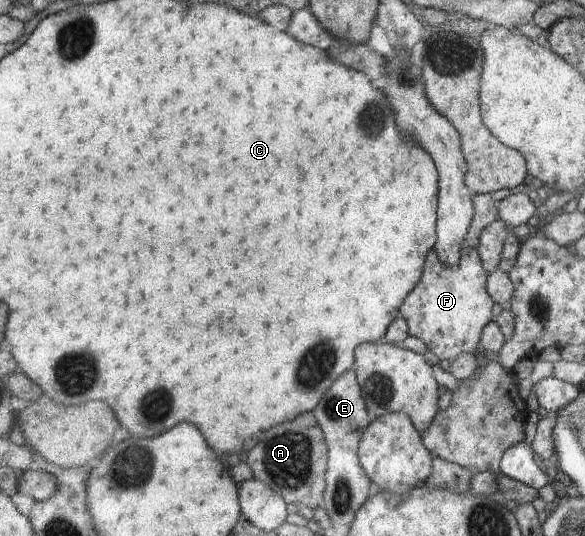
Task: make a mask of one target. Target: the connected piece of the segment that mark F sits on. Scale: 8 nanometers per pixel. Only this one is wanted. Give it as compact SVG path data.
M465 245L456 265L450 267L441 264L434 250L429 251L420 283L401 305L401 318L407 321L410 335L420 338L439 360L450 363L457 355L473 353L480 332L491 323L494 302L485 294L485 272L479 259L479 253Z

